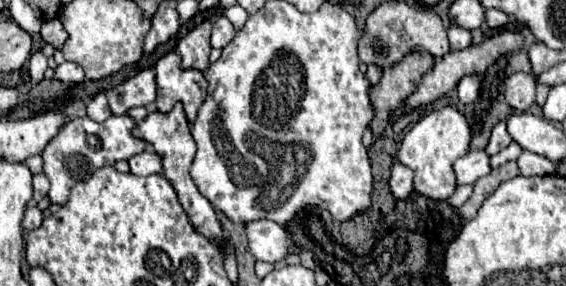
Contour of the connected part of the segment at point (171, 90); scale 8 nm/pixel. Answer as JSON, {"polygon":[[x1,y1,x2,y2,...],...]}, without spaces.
{"polygon":[[177,52,165,54,157,66,157,102,159,112,169,112,175,102,181,102,189,124,195,122,197,110,207,96,207,80,199,70,183,70]]}

